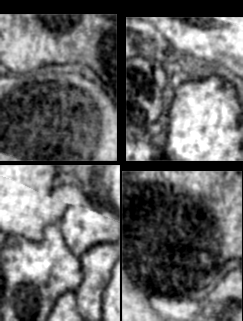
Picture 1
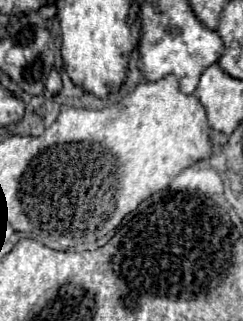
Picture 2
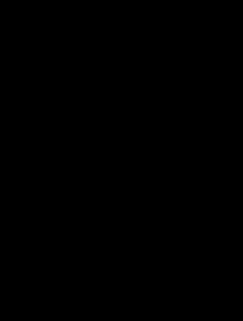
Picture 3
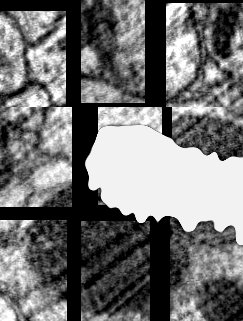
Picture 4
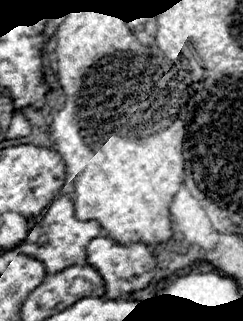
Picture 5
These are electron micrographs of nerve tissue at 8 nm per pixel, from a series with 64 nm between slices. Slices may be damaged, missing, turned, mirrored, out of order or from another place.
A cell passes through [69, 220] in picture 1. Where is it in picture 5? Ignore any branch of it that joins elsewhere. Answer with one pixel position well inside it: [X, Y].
[124, 267]

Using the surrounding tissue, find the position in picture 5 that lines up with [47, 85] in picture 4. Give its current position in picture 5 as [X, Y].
[83, 244]

